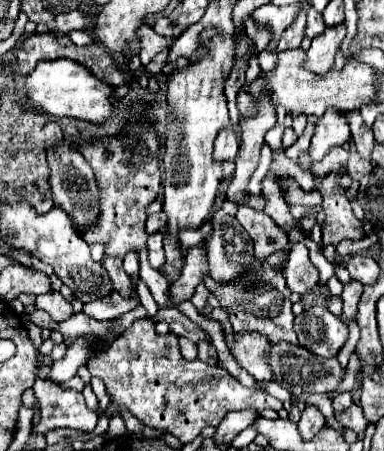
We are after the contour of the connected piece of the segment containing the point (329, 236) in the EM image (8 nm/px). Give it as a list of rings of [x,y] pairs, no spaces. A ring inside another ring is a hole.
[[[332,173],[324,179],[316,179],[314,191],[322,195],[322,211],[324,211],[324,223],[322,223],[322,243],[320,249],[328,245],[338,245],[342,239],[354,239],[360,241],[366,237],[362,223],[354,217],[350,201],[346,199],[346,191],[338,187],[340,173]]]

